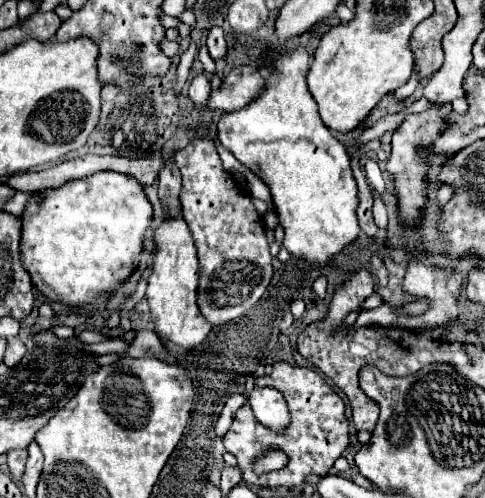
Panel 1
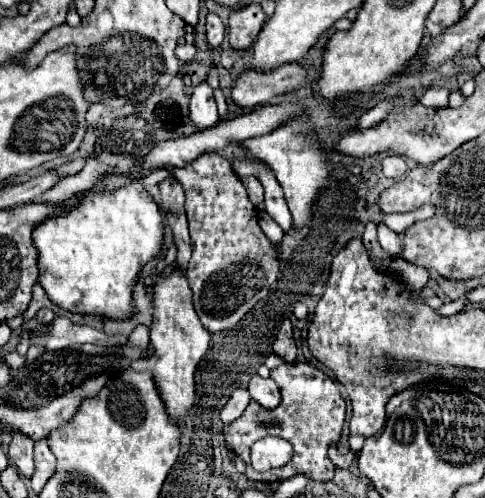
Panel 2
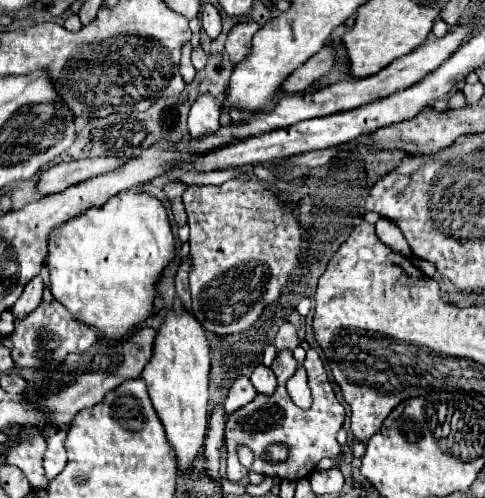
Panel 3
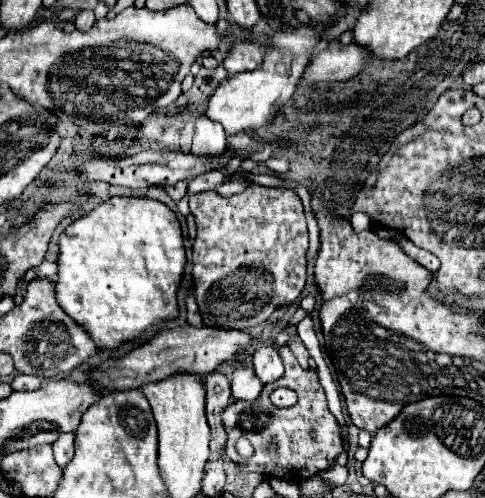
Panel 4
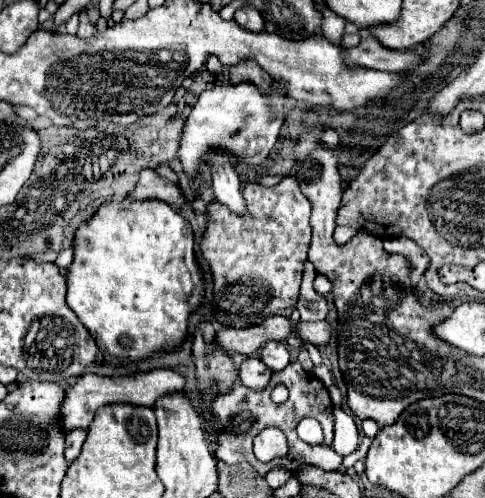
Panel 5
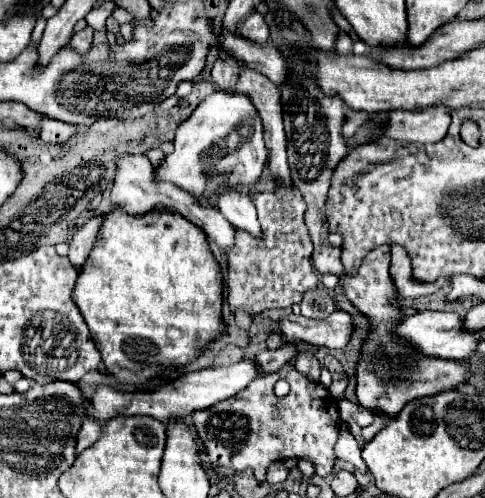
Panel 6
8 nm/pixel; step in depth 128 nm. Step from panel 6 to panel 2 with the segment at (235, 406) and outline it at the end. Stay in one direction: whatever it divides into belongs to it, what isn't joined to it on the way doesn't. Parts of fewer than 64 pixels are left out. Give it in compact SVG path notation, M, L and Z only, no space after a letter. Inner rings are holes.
M302 362L302 364L282 364L270 372L282 392L280 408L272 412L264 412L256 402L250 402L248 408L242 412L238 420L224 426L224 438L228 446L246 462L246 478L256 482L280 482L292 478L294 474L306 474L310 480L332 480L334 464L328 458L328 448L332 442L338 442L342 436L344 426L344 412L346 404L338 390L338 386L318 368ZM264 436L280 436L294 446L292 460L276 470L270 472L256 472L250 466L250 446L252 442Z

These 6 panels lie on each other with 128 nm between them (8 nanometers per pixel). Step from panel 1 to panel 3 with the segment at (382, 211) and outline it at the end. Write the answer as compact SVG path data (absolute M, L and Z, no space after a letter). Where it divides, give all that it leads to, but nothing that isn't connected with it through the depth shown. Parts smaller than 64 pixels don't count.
M384 218L378 220L378 224L376 224L376 236L378 236L380 242L386 244L390 250L394 250L394 252L398 252L398 254L402 254L402 256L406 256L406 258L412 256L408 242L402 238L402 232L400 232L400 230L396 228L396 224L392 224L390 220L384 220Z

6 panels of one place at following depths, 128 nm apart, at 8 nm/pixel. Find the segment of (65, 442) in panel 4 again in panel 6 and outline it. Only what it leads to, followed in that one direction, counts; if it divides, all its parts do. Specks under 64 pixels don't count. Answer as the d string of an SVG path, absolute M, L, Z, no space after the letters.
M84 420L84 424L78 430L78 438L76 438L76 454L80 454L82 450L86 450L90 444L94 444L94 440L98 440L102 424L96 424L96 420Z

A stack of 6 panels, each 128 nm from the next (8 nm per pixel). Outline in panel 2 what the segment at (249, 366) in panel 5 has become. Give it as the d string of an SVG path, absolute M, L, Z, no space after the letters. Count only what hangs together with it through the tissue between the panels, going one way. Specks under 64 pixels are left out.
M244 388L234 390L232 398L228 400L228 404L226 404L226 406L222 408L222 412L220 412L220 420L222 420L224 424L234 422L236 418L240 418L240 414L242 414L242 412L244 412L244 408L248 406L248 402L250 402L248 390L244 390Z

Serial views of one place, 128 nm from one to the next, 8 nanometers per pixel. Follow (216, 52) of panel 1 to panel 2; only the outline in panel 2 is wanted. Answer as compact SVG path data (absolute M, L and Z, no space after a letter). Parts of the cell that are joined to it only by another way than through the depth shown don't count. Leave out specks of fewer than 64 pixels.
M206 14L206 32L212 48L218 48L224 40L224 24L216 14Z

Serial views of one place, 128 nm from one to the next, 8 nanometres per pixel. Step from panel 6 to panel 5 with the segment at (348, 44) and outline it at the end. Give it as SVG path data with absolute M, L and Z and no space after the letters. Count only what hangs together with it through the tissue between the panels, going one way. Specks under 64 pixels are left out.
M316 6L322 14L322 24L320 24L320 30L322 30L322 36L328 38L332 44L338 44L342 34L344 34L344 26L346 26L346 20L336 16L334 12L330 12L326 6Z

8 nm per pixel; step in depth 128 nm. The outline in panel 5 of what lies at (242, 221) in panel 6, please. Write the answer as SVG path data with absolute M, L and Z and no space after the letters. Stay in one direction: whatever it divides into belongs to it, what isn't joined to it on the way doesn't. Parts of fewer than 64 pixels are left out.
M214 148L214 152L208 152L206 166L212 172L212 186L214 186L216 200L226 204L232 212L244 214L242 184L240 184L240 178L236 174L234 160L230 160L224 150L216 152L216 148Z

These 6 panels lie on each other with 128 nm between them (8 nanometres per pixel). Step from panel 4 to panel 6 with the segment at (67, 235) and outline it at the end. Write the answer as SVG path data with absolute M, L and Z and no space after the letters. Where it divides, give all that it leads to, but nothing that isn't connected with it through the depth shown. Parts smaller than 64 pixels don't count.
M114 208L114 210L106 212L102 216L102 226L100 226L100 232L98 232L96 244L94 244L88 260L80 268L80 274L78 274L74 292L72 292L72 300L78 306L80 314L84 316L84 320L90 328L90 336L92 336L96 348L102 354L102 362L104 362L106 370L124 384L148 384L150 382L150 372L166 372L166 368L170 370L174 366L182 366L182 364L192 362L194 358L198 358L200 350L210 340L218 338L224 330L224 324L222 324L222 318L220 318L220 310L222 310L222 274L220 274L218 262L214 260L214 256L208 248L206 234L200 228L196 228L192 222L184 220L178 212L170 212L166 208L152 208L150 212L144 212L144 214L138 214L138 216L126 214L120 208Z

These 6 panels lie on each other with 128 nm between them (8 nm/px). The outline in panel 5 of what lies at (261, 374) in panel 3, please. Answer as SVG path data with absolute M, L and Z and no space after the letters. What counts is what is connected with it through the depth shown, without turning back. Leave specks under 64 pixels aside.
M268 342L262 348L260 360L266 364L266 368L270 372L280 372L290 362L290 354L288 354L288 350L286 350L286 346L282 342Z

